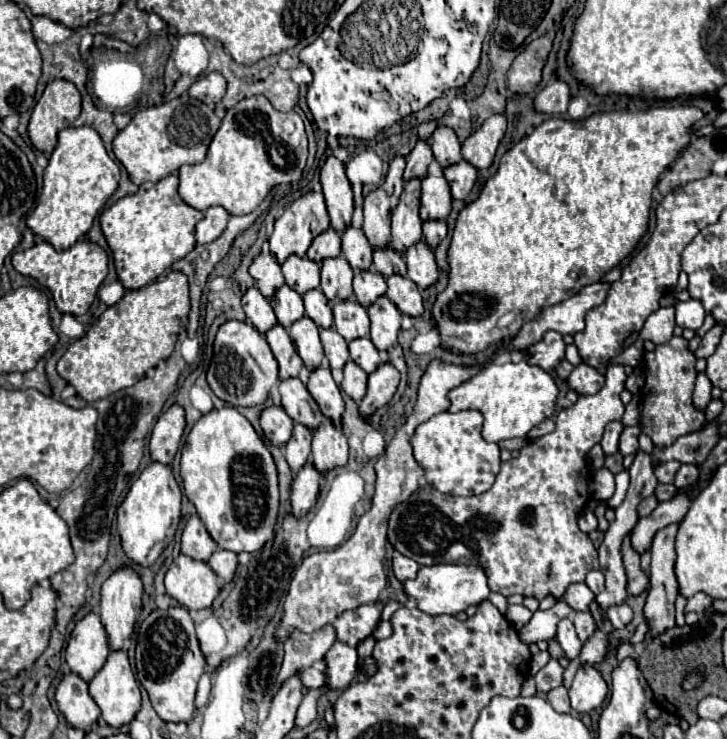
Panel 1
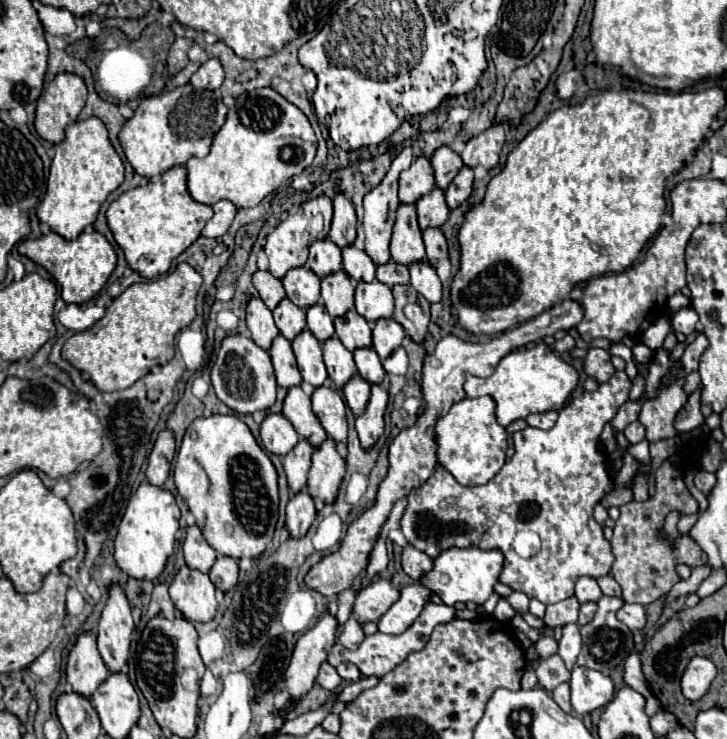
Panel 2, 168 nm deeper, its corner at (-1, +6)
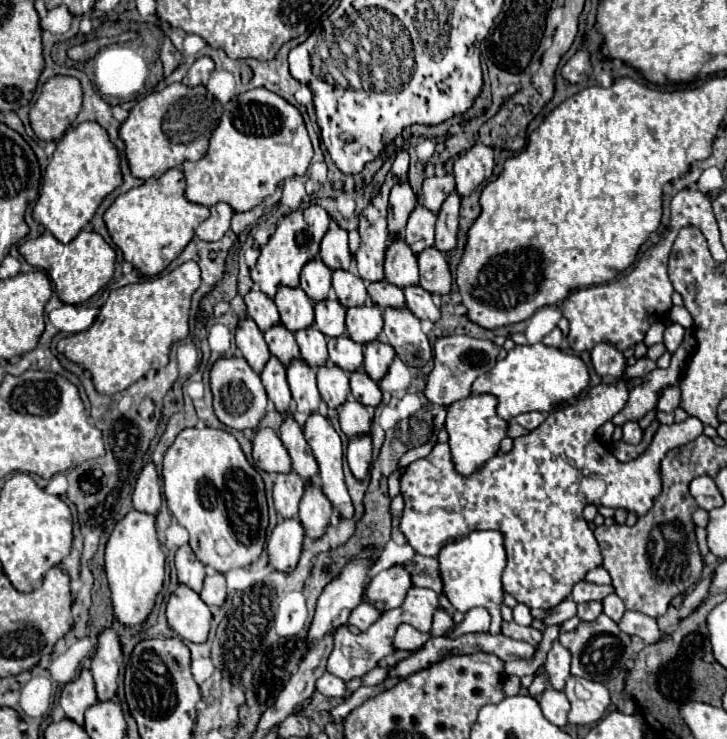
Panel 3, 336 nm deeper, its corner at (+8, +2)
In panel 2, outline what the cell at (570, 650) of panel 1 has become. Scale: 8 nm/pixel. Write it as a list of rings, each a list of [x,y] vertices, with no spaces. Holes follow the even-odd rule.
[[[566,624],[562,628],[562,640],[558,644],[558,654],[566,662],[566,668],[572,670],[580,654],[580,626],[578,624]]]

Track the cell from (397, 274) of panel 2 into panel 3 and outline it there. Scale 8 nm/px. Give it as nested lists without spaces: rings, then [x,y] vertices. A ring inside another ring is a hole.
[[[381,280],[377,284],[365,284],[367,286],[367,294],[371,298],[371,302],[379,308],[405,308],[405,296],[403,290],[393,288],[393,284],[389,284],[387,280]]]

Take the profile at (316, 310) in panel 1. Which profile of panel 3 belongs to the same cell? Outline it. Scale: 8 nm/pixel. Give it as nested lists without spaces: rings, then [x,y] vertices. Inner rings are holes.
[[[307,328],[305,332],[295,332],[295,340],[301,350],[301,358],[311,368],[321,368],[327,364],[327,338],[317,332],[317,328]]]

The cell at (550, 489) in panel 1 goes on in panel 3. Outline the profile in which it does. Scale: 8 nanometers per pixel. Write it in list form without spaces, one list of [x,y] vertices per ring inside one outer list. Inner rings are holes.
[[[621,380],[617,384],[599,384],[591,388],[585,400],[579,400],[575,406],[565,406],[551,412],[537,430],[529,432],[523,438],[515,438],[511,452],[493,456],[471,476],[461,476],[455,470],[449,444],[435,444],[431,454],[409,464],[405,476],[401,478],[401,494],[405,498],[401,532],[405,534],[407,542],[415,548],[417,554],[437,556],[445,544],[461,540],[473,530],[499,530],[505,536],[507,550],[507,568],[503,572],[505,592],[515,596],[517,602],[529,608],[557,606],[571,594],[573,586],[583,580],[587,570],[601,566],[601,550],[583,518],[583,508],[589,502],[595,502],[597,506],[601,504],[635,512],[639,518],[645,516],[655,498],[661,494],[661,460],[665,458],[665,454],[671,448],[693,442],[703,432],[703,424],[697,418],[687,418],[681,424],[673,426],[661,426],[651,446],[641,456],[621,464],[607,448],[599,444],[599,440],[595,438],[595,430],[625,406],[627,396],[627,386]]]

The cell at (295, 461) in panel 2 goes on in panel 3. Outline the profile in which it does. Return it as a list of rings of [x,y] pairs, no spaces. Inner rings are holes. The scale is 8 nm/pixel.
[[[295,472],[277,474],[275,488],[273,488],[273,502],[275,502],[275,510],[281,518],[297,516],[301,496],[303,496],[303,484]]]

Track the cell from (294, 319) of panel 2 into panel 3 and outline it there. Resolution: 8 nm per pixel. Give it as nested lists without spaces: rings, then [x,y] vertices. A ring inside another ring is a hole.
[[[281,324],[277,328],[271,328],[265,332],[265,342],[269,346],[271,356],[275,356],[283,366],[289,366],[293,360],[299,358],[299,348],[295,342],[295,336],[291,332],[285,332]]]

